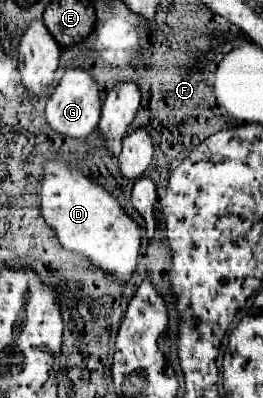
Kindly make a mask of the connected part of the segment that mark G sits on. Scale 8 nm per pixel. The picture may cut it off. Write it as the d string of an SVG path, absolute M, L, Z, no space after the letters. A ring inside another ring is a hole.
M67 70L61 82L57 84L55 92L47 100L45 118L51 130L55 130L57 134L85 140L97 128L101 118L101 100L99 100L99 88L95 80L83 70Z

